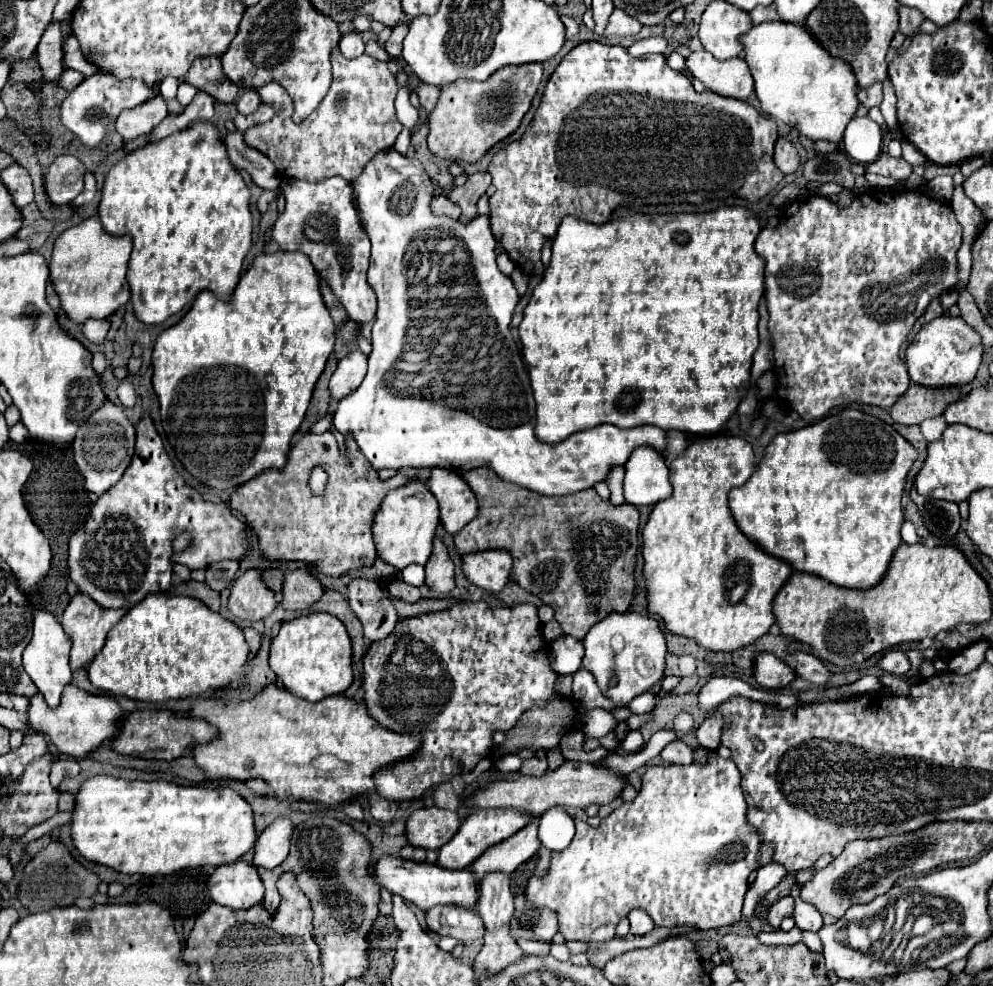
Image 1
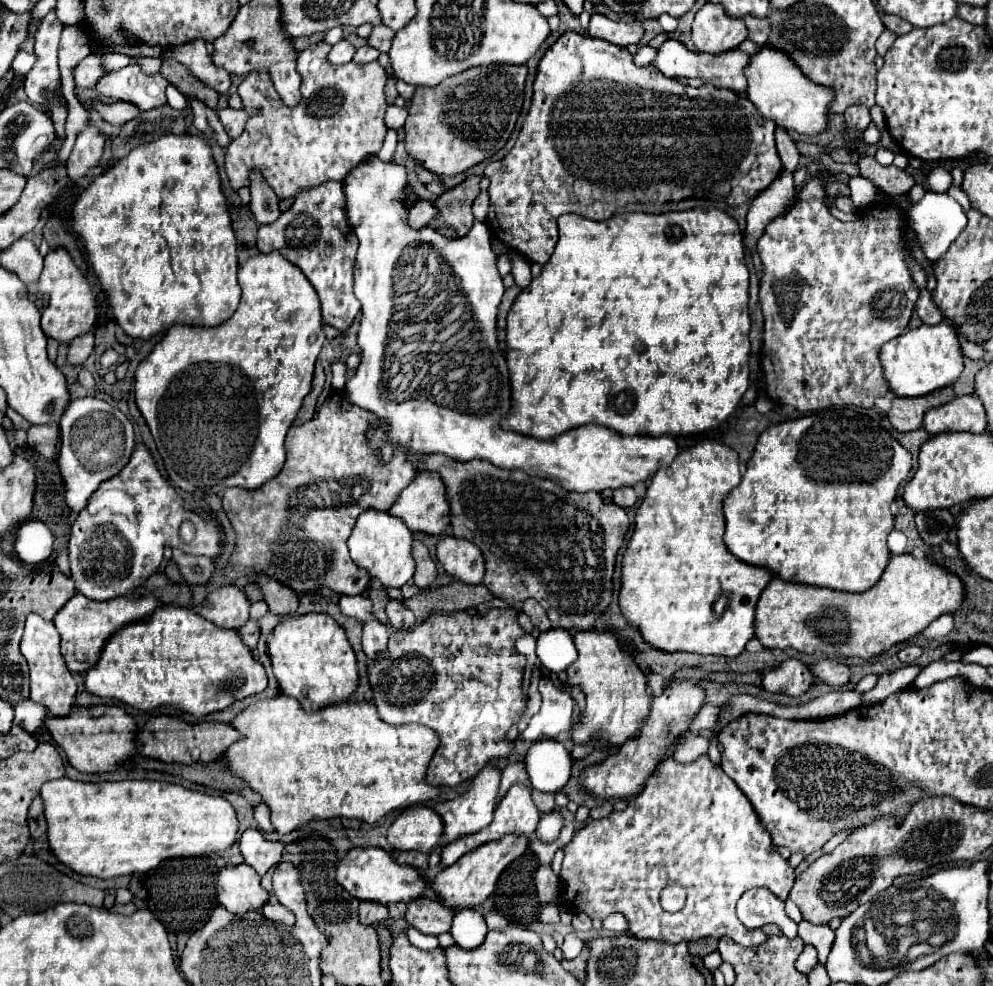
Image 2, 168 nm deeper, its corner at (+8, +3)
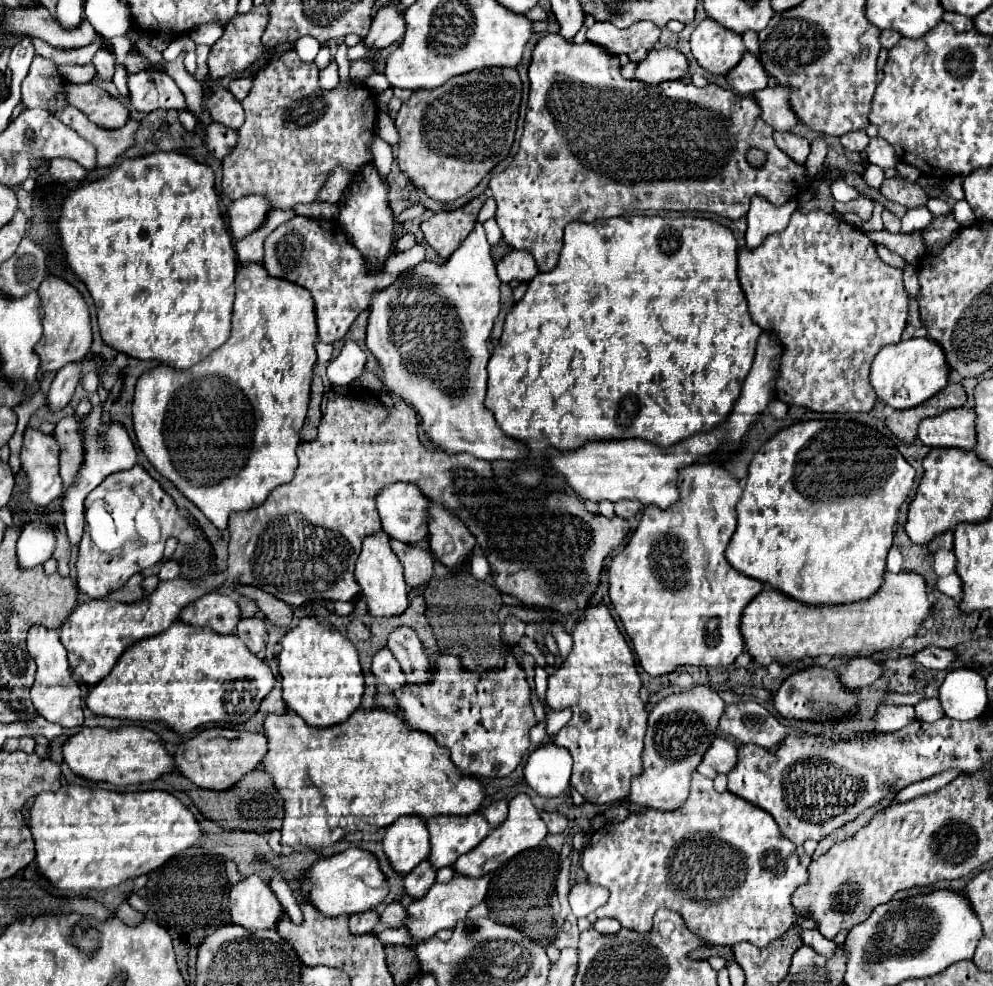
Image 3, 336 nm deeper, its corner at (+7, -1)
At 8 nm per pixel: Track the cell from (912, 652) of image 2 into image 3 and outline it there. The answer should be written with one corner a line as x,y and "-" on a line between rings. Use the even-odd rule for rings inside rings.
933,646
915,654
915,660
921,666
933,668
933,670
947,670
957,658
959,658
959,654
953,648
947,650
947,648
933,648

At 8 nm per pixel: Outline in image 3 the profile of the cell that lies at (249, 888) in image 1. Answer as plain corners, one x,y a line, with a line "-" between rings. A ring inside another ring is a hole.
247,876
231,888
229,908
233,924
239,924
251,932
275,928
285,914
273,890
259,876

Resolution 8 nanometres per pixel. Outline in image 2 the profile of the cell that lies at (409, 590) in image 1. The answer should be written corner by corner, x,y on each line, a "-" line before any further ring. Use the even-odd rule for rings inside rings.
396,598
388,600
386,614
388,614
388,620
390,620
392,628
396,628
396,630
406,630
406,628
414,626
414,622
416,622
414,614
400,600
396,600

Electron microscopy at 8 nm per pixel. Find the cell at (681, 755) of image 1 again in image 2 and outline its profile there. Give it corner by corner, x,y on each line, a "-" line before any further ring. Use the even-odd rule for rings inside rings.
688,734
688,736
676,746
672,758
674,758
676,762
680,762
680,764
690,764
690,762
698,760
700,756
704,756
704,754
708,752
708,744
710,744
708,738

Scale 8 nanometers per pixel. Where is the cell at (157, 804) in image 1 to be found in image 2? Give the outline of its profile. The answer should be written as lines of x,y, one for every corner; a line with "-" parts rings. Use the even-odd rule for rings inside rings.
70,778
42,784
48,842
56,858
78,874
114,878
148,872
176,856
228,850
238,836
238,818
222,796
208,796
180,784
154,780
78,782

